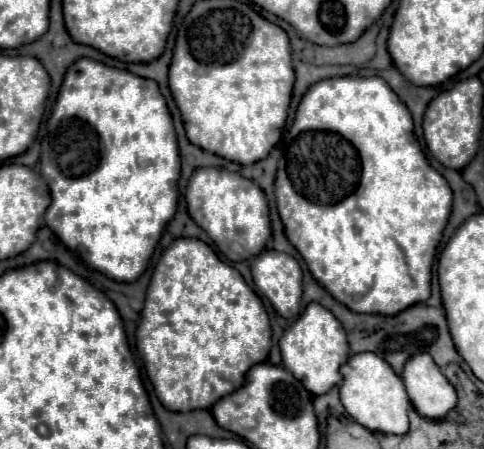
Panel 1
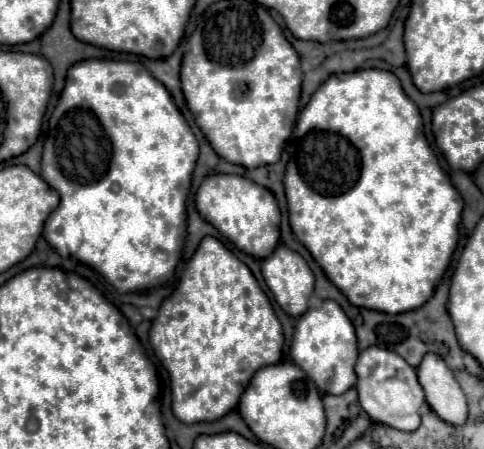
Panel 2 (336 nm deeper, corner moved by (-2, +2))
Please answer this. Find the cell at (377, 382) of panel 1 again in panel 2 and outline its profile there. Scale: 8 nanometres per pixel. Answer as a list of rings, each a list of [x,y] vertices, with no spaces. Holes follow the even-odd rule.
[[[370,346],[360,352],[356,368],[354,368],[358,382],[358,400],[360,406],[366,410],[366,414],[376,424],[384,424],[396,430],[416,430],[420,426],[420,406],[424,404],[424,392],[416,378],[416,368],[404,362],[396,352],[382,350],[378,346]]]

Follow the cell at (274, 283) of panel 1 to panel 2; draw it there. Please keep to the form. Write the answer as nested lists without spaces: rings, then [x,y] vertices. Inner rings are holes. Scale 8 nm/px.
[[[278,244],[276,252],[262,260],[262,276],[286,314],[300,316],[306,312],[314,290],[314,274],[298,252]]]

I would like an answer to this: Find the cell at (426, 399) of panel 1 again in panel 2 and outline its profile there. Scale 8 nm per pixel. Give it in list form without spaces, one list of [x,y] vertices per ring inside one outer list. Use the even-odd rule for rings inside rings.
[[[428,352],[416,370],[430,408],[444,422],[462,426],[466,422],[466,396],[446,362],[438,354]]]

